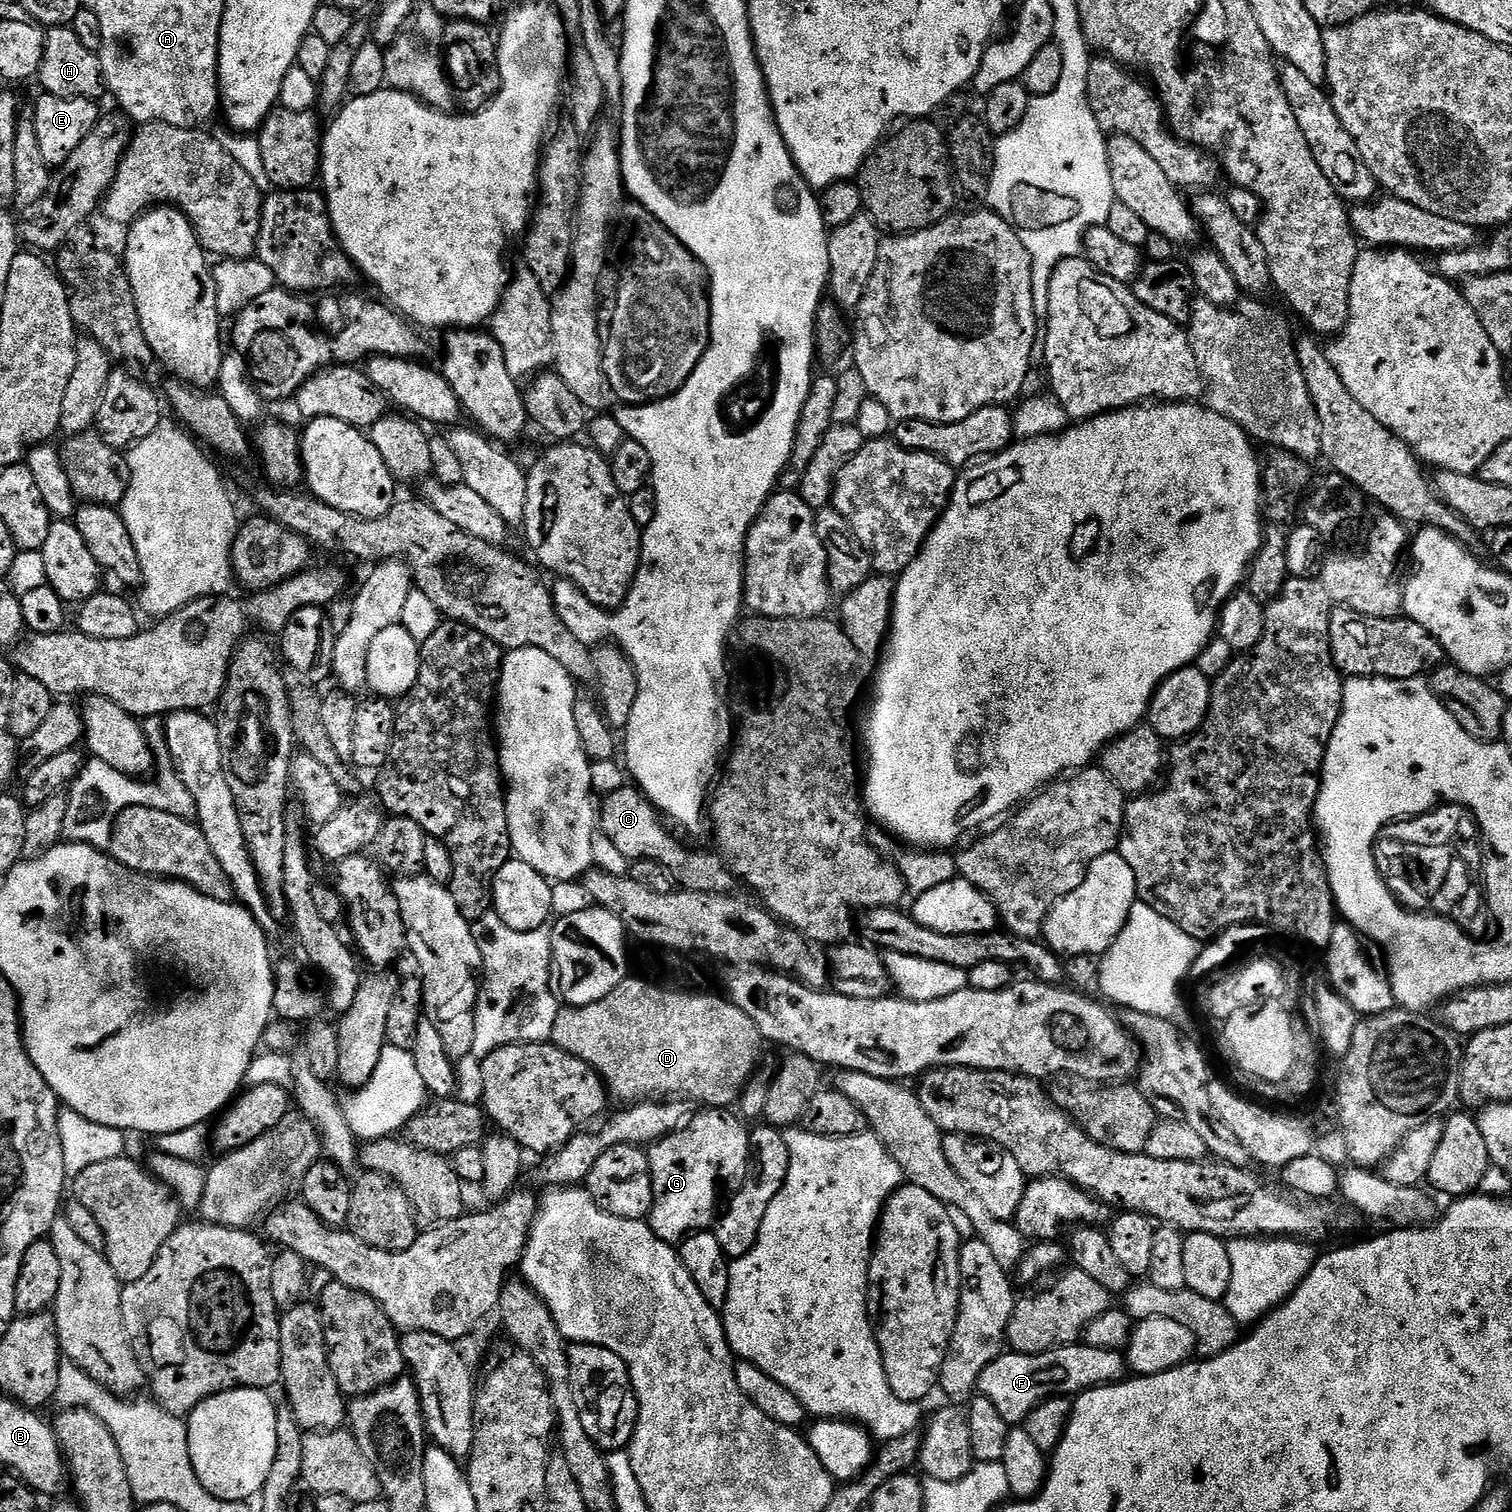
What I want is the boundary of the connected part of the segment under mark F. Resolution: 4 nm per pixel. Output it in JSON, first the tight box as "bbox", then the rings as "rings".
{"bbox":[978,1343,1126,1426],"rings":[[[1086,1343],[1068,1344],[1037,1356],[1021,1352],[1005,1351],[986,1370],[982,1370],[978,1385],[979,1395],[990,1398],[994,1407],[1010,1426],[1023,1425],[1024,1419],[1050,1396],[1070,1396],[1098,1388],[1105,1384],[1123,1381],[1126,1376],[1126,1360],[1120,1352],[1091,1348]]]}

